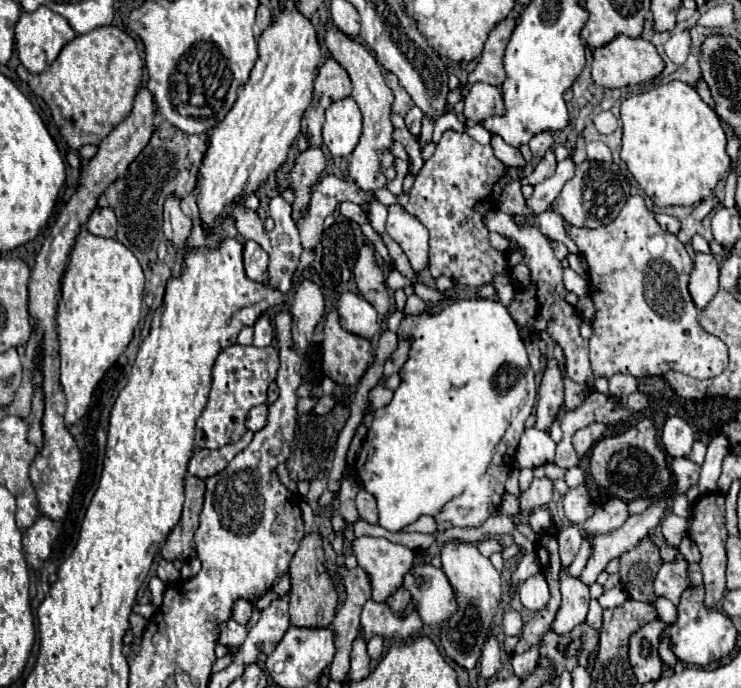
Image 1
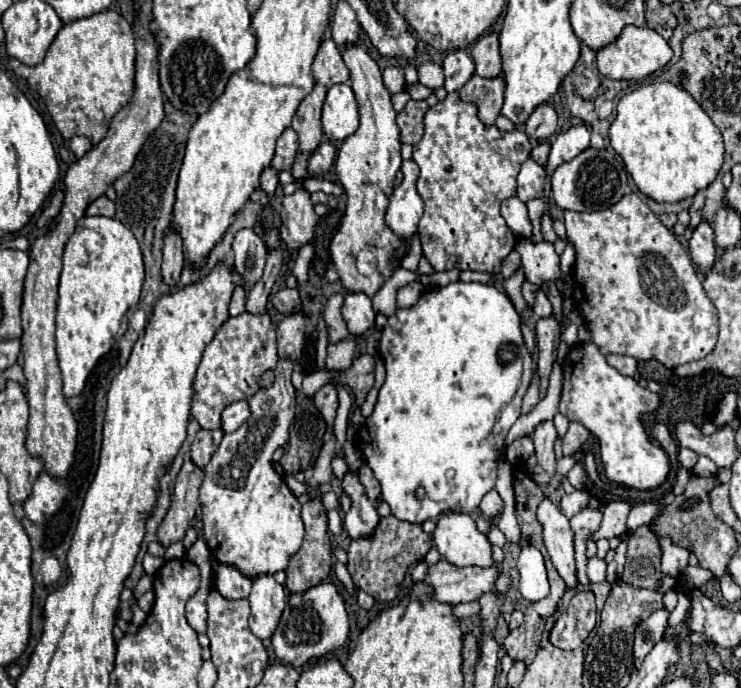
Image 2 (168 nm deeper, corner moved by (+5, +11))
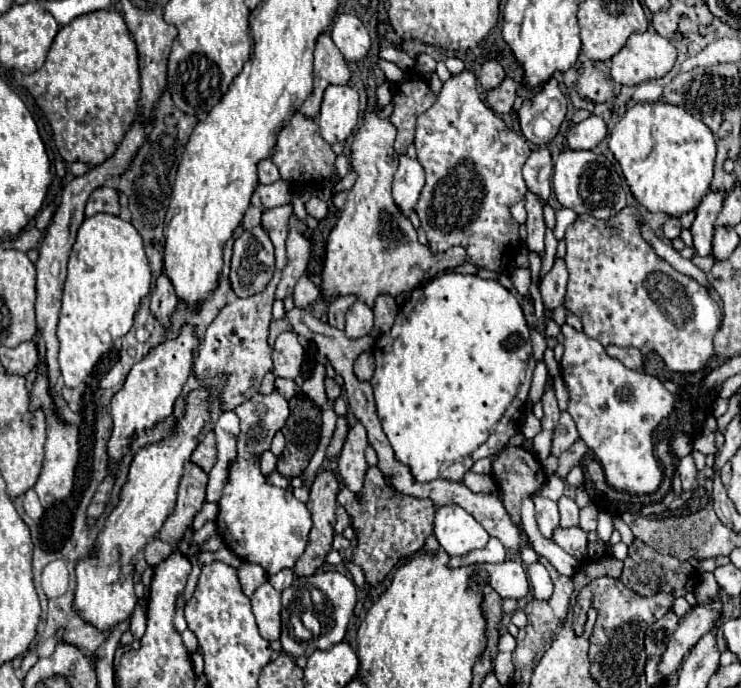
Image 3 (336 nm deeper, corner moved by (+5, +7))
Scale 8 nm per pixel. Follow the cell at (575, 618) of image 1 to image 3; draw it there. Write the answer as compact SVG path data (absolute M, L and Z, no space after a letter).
M535 497L535 513L537 513L537 525L545 539L553 537L553 531L559 527L559 509L557 503L545 497Z

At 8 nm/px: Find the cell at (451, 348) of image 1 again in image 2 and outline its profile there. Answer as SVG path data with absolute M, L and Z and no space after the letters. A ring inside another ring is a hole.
M455 281L449 283L445 287L439 289L427 289L419 301L409 307L409 309L399 309L393 317L389 317L387 327L383 329L381 335L381 345L379 345L379 355L383 359L385 365L385 383L379 389L379 399L375 403L375 409L371 413L371 417L367 417L365 421L365 429L361 431L361 439L363 443L359 443L361 453L365 455L365 461L369 463L369 467L373 469L377 481L381 483L383 489L383 501L389 503L391 513L397 519L403 521L411 521L411 523L423 523L431 517L437 517L437 513L443 513L447 509L453 509L453 501L455 501L455 511L461 513L477 513L479 511L479 503L483 499L483 495L487 491L491 491L495 487L495 479L497 479L497 453L493 455L491 451L501 449L505 435L507 435L507 421L503 425L503 421L499 419L499 413L503 409L517 409L519 403L519 395L517 389L521 387L521 379L523 379L523 353L525 353L525 341L521 335L521 317L515 311L511 299L499 291L495 285L485 285L485 283L465 283L465 281ZM387 343L387 345L385 345ZM483 447L491 447L491 451L483 453ZM423 487L425 489L425 497L419 499L415 495L415 491Z

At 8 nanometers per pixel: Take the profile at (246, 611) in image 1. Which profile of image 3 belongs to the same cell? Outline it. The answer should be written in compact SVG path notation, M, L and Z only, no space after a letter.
M241 563L237 569L237 577L239 577L241 591L247 597L251 597L253 591L267 581L267 573L259 565L251 565L251 563Z

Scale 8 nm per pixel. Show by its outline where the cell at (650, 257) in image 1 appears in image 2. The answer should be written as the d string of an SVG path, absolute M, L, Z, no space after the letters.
M635 193L625 195L619 203L615 203L613 207L609 207L605 211L595 211L595 213L565 211L565 229L567 229L567 243L573 245L573 249L575 249L575 265L573 265L575 285L573 285L573 295L571 295L573 305L583 315L585 325L591 331L591 341L601 349L603 355L621 353L621 355L631 355L631 357L635 357L639 361L657 359L665 367L675 369L675 367L679 367L683 363L703 359L713 351L713 347L717 343L717 311L715 311L715 305L713 305L713 301L709 301L709 297L707 297L707 293L703 289L703 283L701 283L701 279L699 279L699 275L697 275L697 271L695 271L695 267L691 263L691 257L687 255L687 251L681 247L681 243L675 239L675 235L671 235L671 231L659 221L659 217Z

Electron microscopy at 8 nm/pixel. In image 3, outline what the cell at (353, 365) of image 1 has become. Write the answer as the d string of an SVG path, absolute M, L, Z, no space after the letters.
M353 295L333 299L329 305L329 325L335 329L343 329L345 327L345 313L355 301L357 301L357 297L353 297Z

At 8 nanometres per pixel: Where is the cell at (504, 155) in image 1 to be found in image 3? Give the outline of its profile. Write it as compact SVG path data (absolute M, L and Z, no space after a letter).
M505 77L499 87L487 91L487 105L489 105L495 113L499 113L499 115L511 113L513 103L515 103L515 97L517 97L517 95L515 95L515 83L513 83L513 79Z

